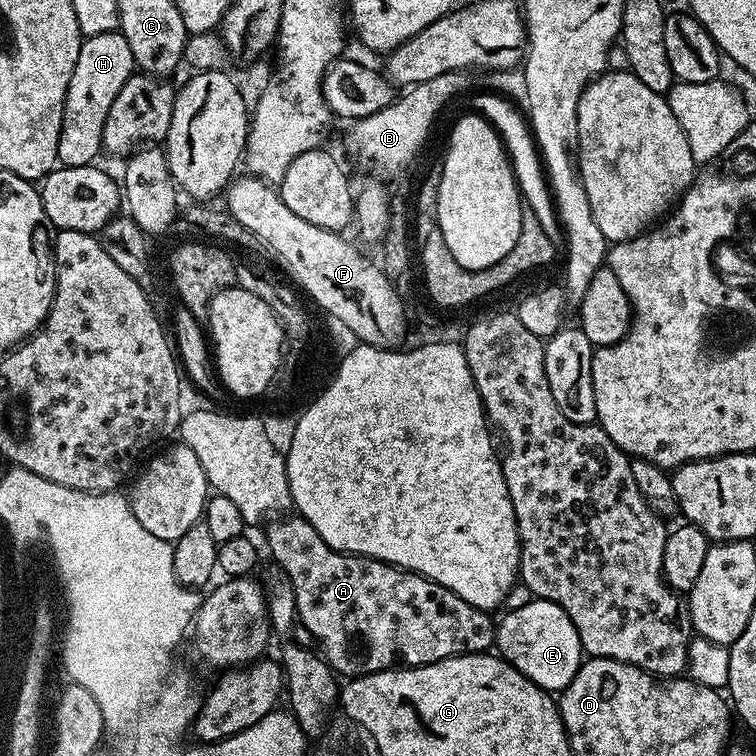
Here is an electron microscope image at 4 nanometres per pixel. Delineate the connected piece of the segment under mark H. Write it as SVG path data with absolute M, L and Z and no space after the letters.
M107 32L87 37L78 50L78 62L74 66L74 74L70 74L70 86L66 90L66 106L62 114L62 134L58 138L58 161L65 168L92 164L96 155L102 152L102 130L106 126L106 114L110 114L110 106L114 98L118 98L118 90L137 71L134 54L130 50L130 42L119 32Z

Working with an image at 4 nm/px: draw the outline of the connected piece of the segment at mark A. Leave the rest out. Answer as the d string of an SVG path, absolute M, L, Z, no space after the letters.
M299 514L273 519L267 528L268 552L276 559L273 560L275 567L292 584L299 623L304 623L305 630L320 643L320 655L341 677L355 678L397 666L420 668L423 664L437 664L451 656L484 654L493 647L496 638L493 617L458 598L454 590L416 572L407 572L405 568L396 568L369 556L336 552L322 542L322 534L318 534L318 530L314 530L314 526Z

